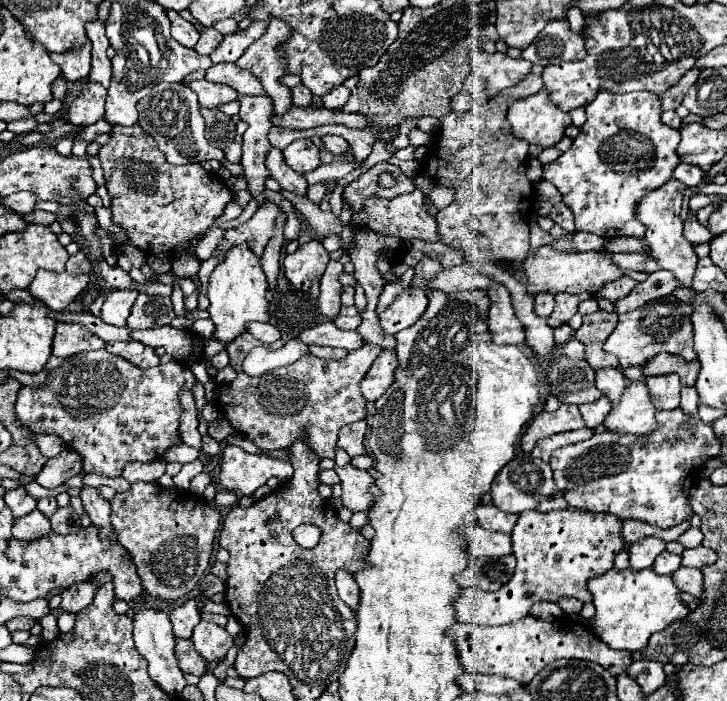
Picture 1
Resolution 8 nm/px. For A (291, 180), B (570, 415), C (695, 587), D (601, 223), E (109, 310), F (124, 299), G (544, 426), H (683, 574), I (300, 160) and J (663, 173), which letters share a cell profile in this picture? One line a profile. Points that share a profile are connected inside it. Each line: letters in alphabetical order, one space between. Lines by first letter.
A
B G
C H
D J
E F
I

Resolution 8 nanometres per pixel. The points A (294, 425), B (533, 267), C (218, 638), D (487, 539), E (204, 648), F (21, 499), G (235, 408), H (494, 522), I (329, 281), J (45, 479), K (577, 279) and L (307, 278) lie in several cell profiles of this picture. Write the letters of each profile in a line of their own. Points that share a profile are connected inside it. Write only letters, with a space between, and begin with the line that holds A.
A G
B K
C E
D
F
H
I
J
L

